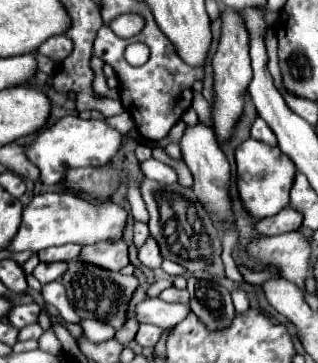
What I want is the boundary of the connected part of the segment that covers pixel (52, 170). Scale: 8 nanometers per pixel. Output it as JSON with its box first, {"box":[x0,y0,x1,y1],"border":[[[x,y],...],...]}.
{"box":[24,116,124,186],"border":[[[64,116],[52,126],[42,128],[38,136],[24,146],[26,158],[40,168],[40,180],[50,186],[58,184],[68,170],[84,166],[104,166],[120,150],[124,134],[112,130],[104,120],[82,120],[80,116]]]}

